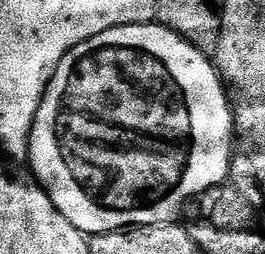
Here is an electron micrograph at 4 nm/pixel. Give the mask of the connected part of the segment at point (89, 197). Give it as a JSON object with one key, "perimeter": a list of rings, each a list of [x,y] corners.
{"perimeter":[[[159,23],[143,25],[123,25],[110,31],[102,31],[102,35],[94,35],[86,43],[78,43],[58,63],[58,71],[50,79],[44,92],[42,103],[38,107],[38,115],[34,115],[34,123],[30,131],[27,164],[32,164],[31,176],[39,181],[42,188],[50,195],[54,207],[78,231],[85,235],[98,233],[119,233],[142,225],[170,225],[184,209],[187,201],[203,195],[207,189],[227,182],[232,168],[232,146],[234,130],[232,127],[232,106],[228,104],[228,95],[224,91],[224,83],[220,80],[216,66],[206,58],[205,50],[196,49],[186,39],[182,39],[174,31],[170,31]]]}

